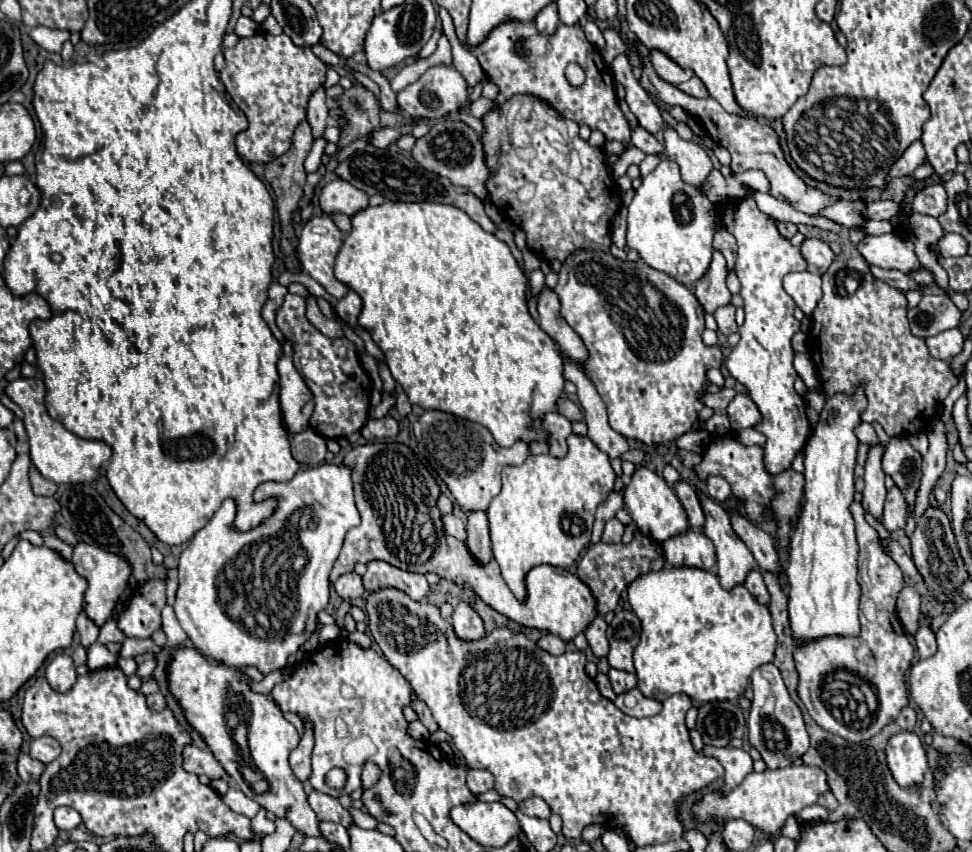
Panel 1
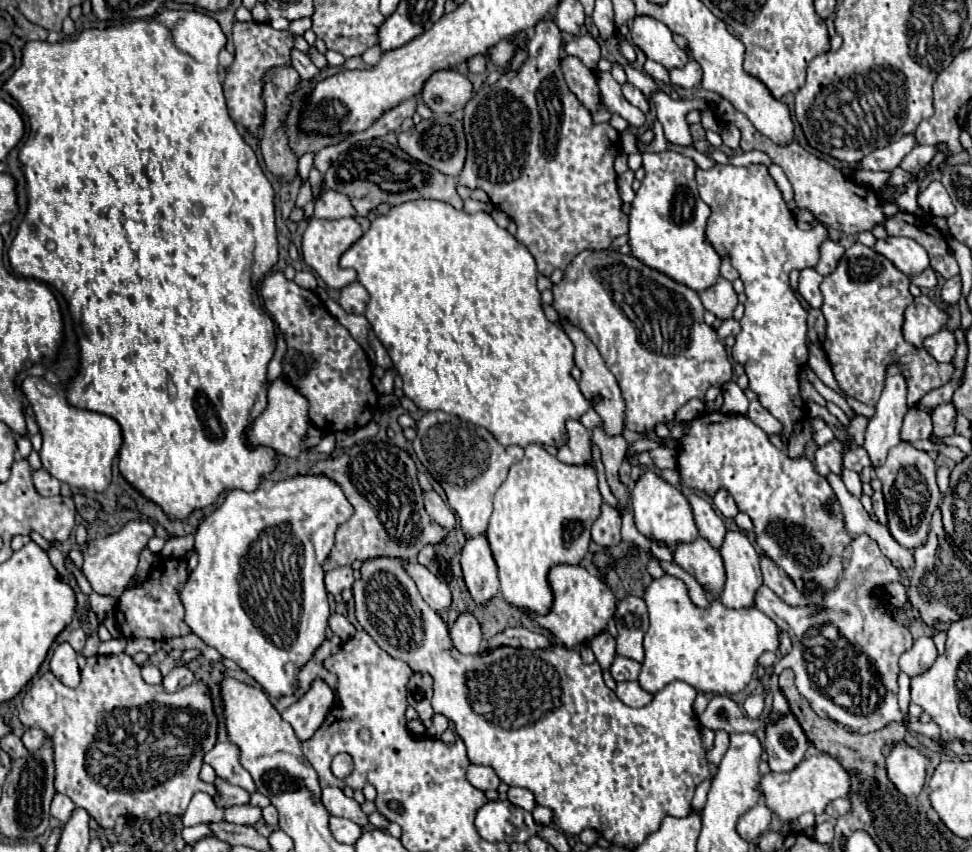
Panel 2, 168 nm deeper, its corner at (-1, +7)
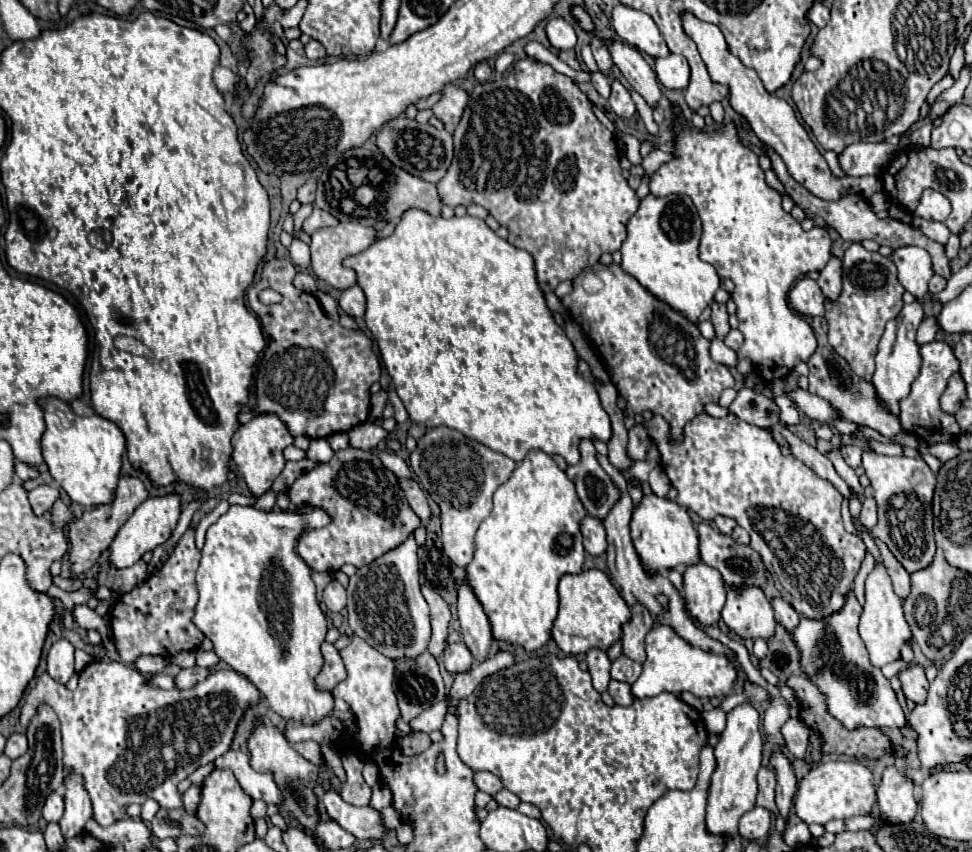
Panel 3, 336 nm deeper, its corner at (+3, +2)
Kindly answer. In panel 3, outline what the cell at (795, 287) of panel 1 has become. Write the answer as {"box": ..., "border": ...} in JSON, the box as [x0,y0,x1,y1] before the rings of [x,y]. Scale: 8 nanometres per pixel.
{"box":[788,277,824,317],"border":[[[802,277],[794,283],[788,293],[790,307],[802,317],[818,317],[824,315],[824,293],[818,283],[810,277]]]}

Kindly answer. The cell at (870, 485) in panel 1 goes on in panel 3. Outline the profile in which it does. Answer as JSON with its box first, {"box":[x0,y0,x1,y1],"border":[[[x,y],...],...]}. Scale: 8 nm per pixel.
{"box":[872,301,924,415],"border":[[[918,301],[910,303],[910,305],[904,305],[900,315],[892,321],[886,323],[886,331],[878,343],[878,353],[876,353],[876,371],[874,371],[874,377],[872,377],[872,383],[878,391],[878,397],[880,401],[892,411],[898,415],[898,403],[900,399],[904,399],[904,395],[908,395],[918,371],[920,371],[920,347],[916,347],[916,329],[922,321],[924,313],[922,313],[922,305]]]}

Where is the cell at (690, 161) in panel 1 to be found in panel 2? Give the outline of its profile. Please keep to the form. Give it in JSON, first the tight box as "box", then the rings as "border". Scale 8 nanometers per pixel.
{"box":[652,92,710,146],"border":[[[658,92],[652,96],[652,102],[658,112],[658,120],[664,128],[666,140],[674,146],[694,146],[694,140],[690,136],[690,128],[686,124],[686,114],[690,110],[700,110],[702,106],[710,106],[702,98],[694,100],[672,100],[668,94]]]}

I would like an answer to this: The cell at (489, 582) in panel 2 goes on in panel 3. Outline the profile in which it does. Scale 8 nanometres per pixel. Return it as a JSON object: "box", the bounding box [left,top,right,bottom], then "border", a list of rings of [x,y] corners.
{"box":[458,581,492,661],"border":[[[466,581],[458,589],[458,621],[462,641],[470,649],[472,657],[476,661],[486,661],[492,643],[490,623]]]}

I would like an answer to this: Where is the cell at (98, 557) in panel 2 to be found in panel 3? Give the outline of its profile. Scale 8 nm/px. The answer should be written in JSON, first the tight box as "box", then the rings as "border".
{"box":[110,493,182,567],"border":[[[168,493],[162,497],[148,497],[140,507],[136,507],[134,515],[120,527],[112,547],[110,547],[110,563],[116,567],[130,567],[136,561],[142,559],[146,551],[152,551],[154,547],[166,543],[176,529],[176,523],[182,513],[182,503],[178,493]]]}

